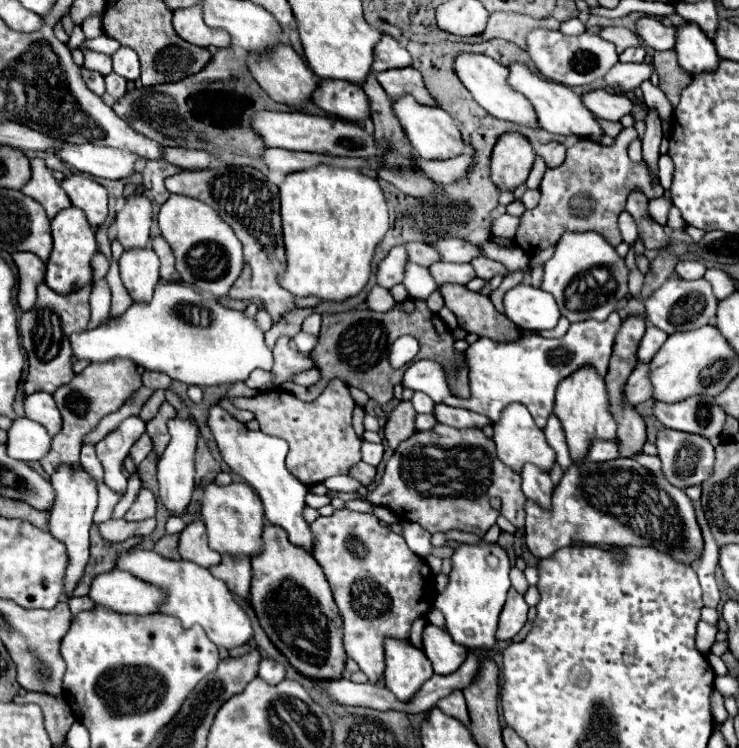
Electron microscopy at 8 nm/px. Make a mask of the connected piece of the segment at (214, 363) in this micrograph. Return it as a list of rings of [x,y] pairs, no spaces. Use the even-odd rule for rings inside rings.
[[[162,282],[154,288],[154,296],[150,302],[132,302],[132,306],[120,314],[110,316],[108,322],[92,328],[70,334],[72,352],[78,360],[88,362],[110,362],[114,358],[128,358],[136,366],[168,374],[172,380],[196,386],[218,386],[218,384],[234,384],[244,382],[254,368],[272,370],[274,358],[270,348],[264,344],[264,332],[254,326],[254,318],[246,318],[242,312],[222,308],[216,300],[206,300],[202,294],[192,290],[190,286],[176,282]]]

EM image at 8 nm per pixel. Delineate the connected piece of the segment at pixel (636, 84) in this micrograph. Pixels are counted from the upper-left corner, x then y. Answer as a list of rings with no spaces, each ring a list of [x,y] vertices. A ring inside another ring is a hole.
[[[618,62],[608,76],[604,76],[604,82],[614,88],[616,92],[632,92],[636,88],[640,88],[640,84],[644,80],[650,80],[652,74],[656,72],[654,64],[622,64]]]

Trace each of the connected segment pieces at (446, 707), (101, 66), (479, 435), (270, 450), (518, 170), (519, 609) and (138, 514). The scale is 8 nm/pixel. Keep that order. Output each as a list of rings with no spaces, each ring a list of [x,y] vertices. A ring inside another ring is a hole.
[[[452,692],[452,696],[446,696],[442,702],[436,704],[444,714],[460,720],[464,726],[470,726],[470,718],[468,718],[468,710],[466,710],[466,700],[462,696],[462,692]]]
[[[82,46],[82,52],[84,52],[84,66],[86,66],[86,68],[96,70],[96,72],[100,72],[100,74],[104,74],[104,76],[112,72],[112,60],[110,60],[108,54],[84,50],[84,46]]]
[[[436,424],[436,428],[428,432],[414,432],[408,440],[400,442],[396,452],[390,456],[384,468],[382,482],[376,486],[374,492],[366,494],[366,498],[378,506],[384,506],[392,510],[402,522],[416,522],[422,528],[426,528],[430,534],[434,532],[472,532],[478,536],[484,536],[490,526],[494,526],[496,518],[502,514],[508,518],[516,528],[524,528],[524,502],[526,496],[520,490],[520,474],[516,474],[512,468],[502,464],[496,456],[496,446],[490,438],[484,436],[480,428],[468,428],[458,430],[452,426]],[[492,498],[502,500],[502,508],[494,510],[490,506]]]
[[[214,404],[210,408],[208,426],[210,426],[210,430],[212,430],[212,434],[214,434],[216,442],[218,442],[222,460],[230,466],[230,470],[234,474],[238,474],[262,498],[266,520],[270,524],[280,526],[282,530],[286,530],[288,540],[292,544],[296,544],[298,548],[312,554],[316,540],[314,540],[314,534],[310,530],[310,524],[304,520],[308,486],[304,486],[296,476],[292,476],[290,470],[284,464],[288,444],[284,440],[280,440],[280,438],[272,438],[268,434],[262,434],[260,430],[258,432],[248,430],[242,422],[228,416],[228,412],[224,412],[218,404]]]
[[[504,132],[492,150],[492,182],[500,190],[518,188],[530,174],[536,152],[520,132]]]
[[[514,588],[508,592],[508,600],[502,608],[500,614],[500,624],[498,624],[498,640],[510,642],[526,624],[526,614],[528,614],[528,604],[524,602],[524,596],[518,594]]]
[[[142,488],[138,498],[134,500],[134,504],[130,506],[130,510],[126,512],[124,518],[138,522],[138,520],[144,520],[144,518],[152,518],[154,514],[156,514],[156,498],[150,490]]]

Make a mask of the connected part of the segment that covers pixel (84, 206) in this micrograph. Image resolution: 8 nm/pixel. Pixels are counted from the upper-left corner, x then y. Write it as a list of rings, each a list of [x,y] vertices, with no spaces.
[[[80,174],[66,176],[60,184],[68,198],[72,200],[72,206],[80,208],[86,214],[92,228],[104,224],[108,216],[108,194],[102,184]]]

